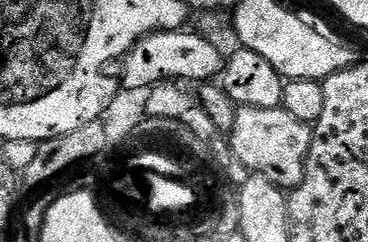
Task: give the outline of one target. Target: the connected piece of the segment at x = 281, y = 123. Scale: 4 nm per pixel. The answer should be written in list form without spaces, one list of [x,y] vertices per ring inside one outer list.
[[[239,106],[236,110],[234,127],[230,134],[232,140],[232,154],[235,160],[241,161],[253,174],[270,179],[270,183],[280,186],[285,191],[295,189],[298,183],[302,183],[304,170],[306,169],[306,159],[310,151],[312,142],[313,126],[302,123],[290,115],[290,111],[285,109],[263,109],[262,107]]]

